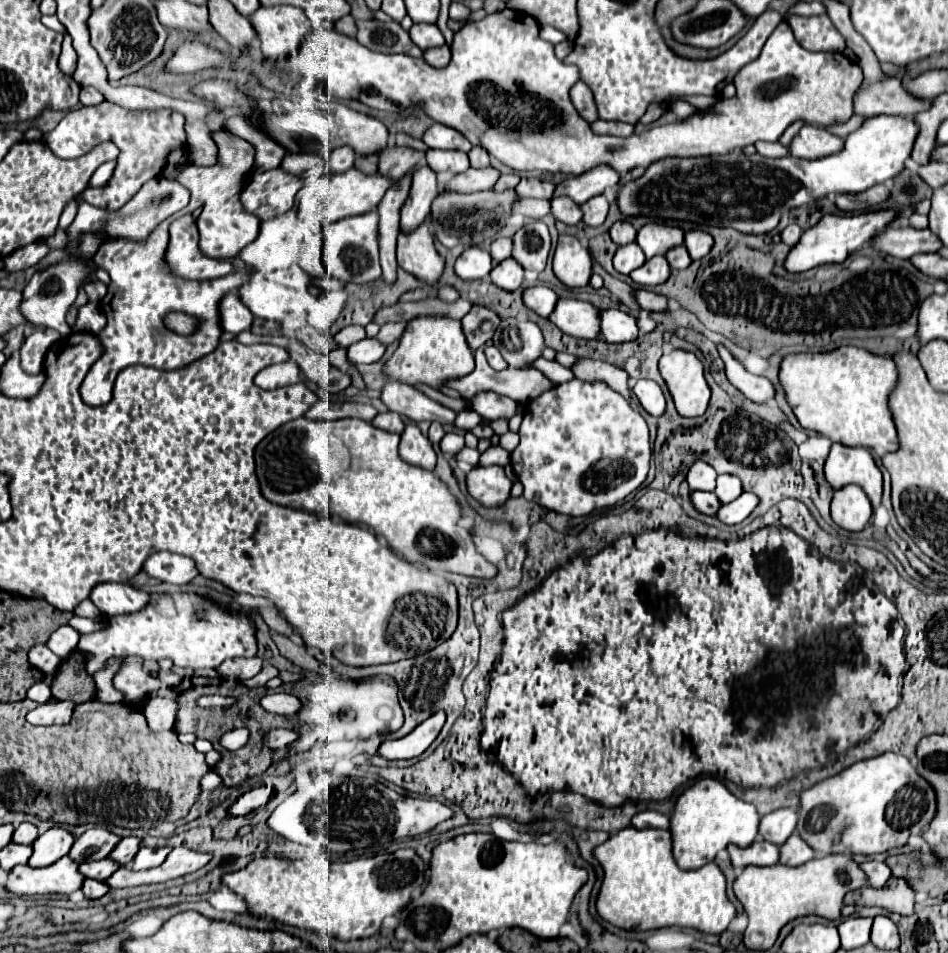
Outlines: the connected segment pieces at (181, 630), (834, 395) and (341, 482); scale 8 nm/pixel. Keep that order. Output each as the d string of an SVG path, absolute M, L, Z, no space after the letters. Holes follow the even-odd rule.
M153 594L149 606L145 606L141 612L113 616L107 622L109 626L105 630L81 636L79 650L91 654L87 662L89 674L103 670L109 658L121 656L141 656L145 660L171 658L175 666L197 670L217 668L227 658L251 658L257 654L255 628L245 616L231 614L207 598L199 598L195 594Z
M841 346L817 354L787 354L779 364L779 384L787 404L805 430L815 430L831 442L879 448L881 452L895 452L899 448L895 424L887 406L895 382L897 368L891 358L875 356L855 346Z
M297 418L279 426L259 442L255 450L255 474L261 494L269 502L305 512L325 512L329 516L335 514L349 524L367 526L375 530L377 536L383 536L393 550L407 558L407 562L423 564L429 570L455 572L475 578L493 578L497 574L497 568L475 550L471 532L457 524L461 518L461 508L455 496L451 496L449 488L433 472L403 462L397 446L399 434L379 430L365 420L345 418L335 422L321 422ZM421 536L429 538L429 548L427 544L421 546Z

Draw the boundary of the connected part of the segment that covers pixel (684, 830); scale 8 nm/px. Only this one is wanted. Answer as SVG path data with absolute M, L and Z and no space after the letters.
M703 778L691 788L687 788L675 802L671 814L671 838L677 866L681 870L695 870L713 862L719 850L727 848L727 844L749 846L757 836L759 814L753 804L733 796L719 780Z

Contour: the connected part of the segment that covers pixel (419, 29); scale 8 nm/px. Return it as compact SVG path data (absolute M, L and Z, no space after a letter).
M413 24L411 30L411 40L421 48L421 50L427 50L427 48L433 48L433 46L443 46L445 44L445 38L441 34L441 30L437 28L437 24Z

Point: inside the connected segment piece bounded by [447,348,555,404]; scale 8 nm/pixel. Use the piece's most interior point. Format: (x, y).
(521, 385)

